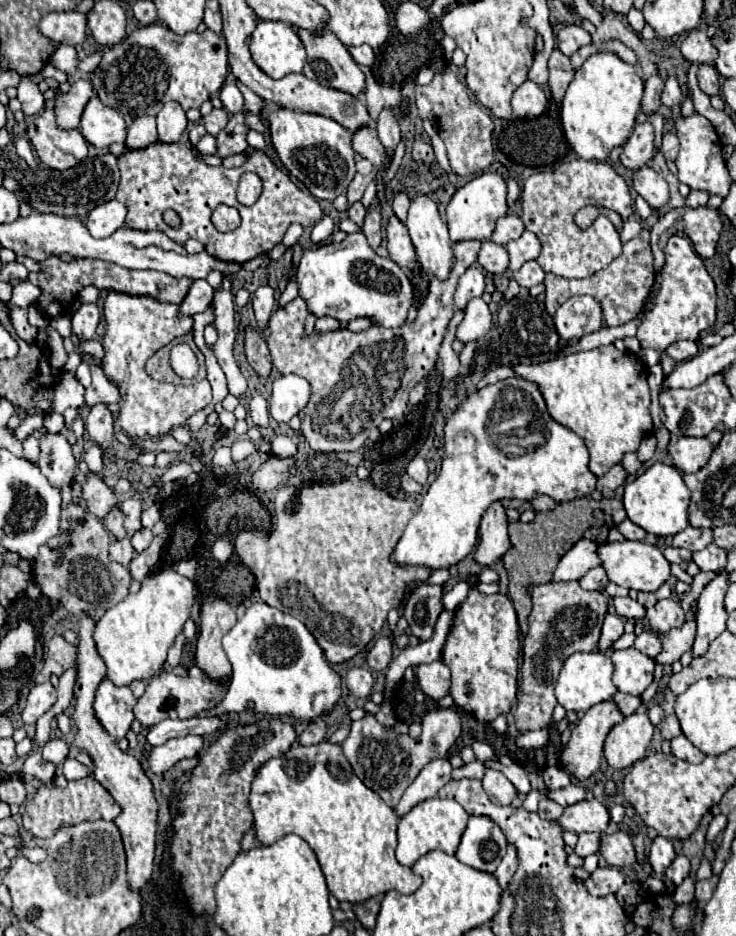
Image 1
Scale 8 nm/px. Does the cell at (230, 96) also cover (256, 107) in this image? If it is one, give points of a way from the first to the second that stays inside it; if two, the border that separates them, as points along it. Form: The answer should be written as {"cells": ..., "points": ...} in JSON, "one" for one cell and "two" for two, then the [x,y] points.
{"cells":"two","points":[[234,81],[236,87],[238,87],[238,89],[242,92],[242,95],[244,96],[244,111]]}

